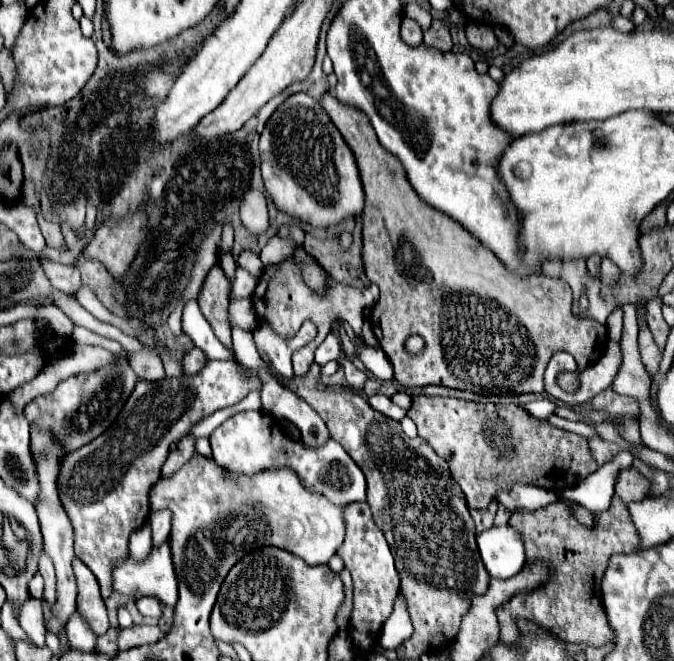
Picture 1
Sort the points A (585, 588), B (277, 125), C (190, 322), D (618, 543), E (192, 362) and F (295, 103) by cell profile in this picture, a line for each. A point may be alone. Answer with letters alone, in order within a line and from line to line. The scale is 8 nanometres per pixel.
A D
B F
C
E

